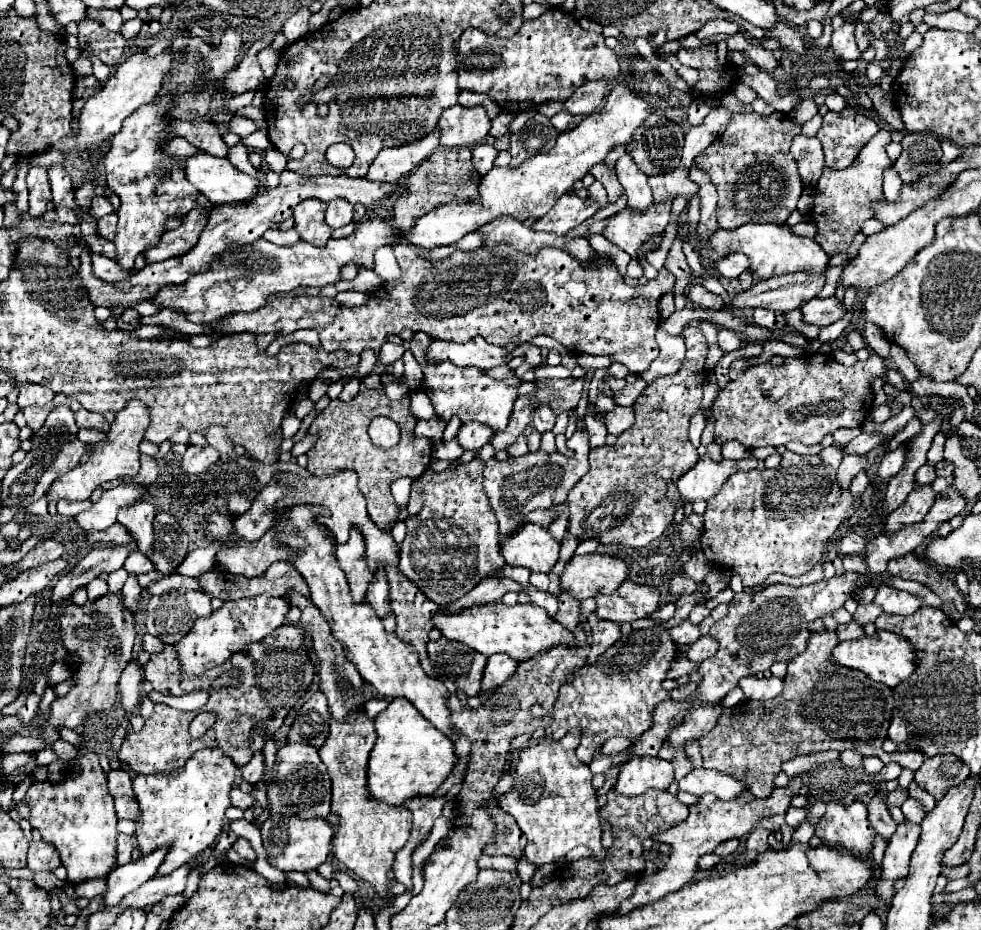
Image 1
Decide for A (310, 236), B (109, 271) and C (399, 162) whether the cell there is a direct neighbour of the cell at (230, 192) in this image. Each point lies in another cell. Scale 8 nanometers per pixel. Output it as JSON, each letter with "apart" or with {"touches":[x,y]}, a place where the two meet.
{"A":"apart","B":"apart","C":"apart"}

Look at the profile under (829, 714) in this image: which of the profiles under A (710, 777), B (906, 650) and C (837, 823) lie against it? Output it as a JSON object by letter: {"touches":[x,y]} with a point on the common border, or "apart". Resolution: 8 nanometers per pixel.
{"A":{"touches":[726,774]},"B":{"touches":[857,669]},"C":"apart"}

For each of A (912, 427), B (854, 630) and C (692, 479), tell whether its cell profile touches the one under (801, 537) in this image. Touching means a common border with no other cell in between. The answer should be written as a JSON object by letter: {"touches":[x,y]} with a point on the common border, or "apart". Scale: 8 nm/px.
{"A":"apart","B":"apart","C":{"touches":[720,488]}}

